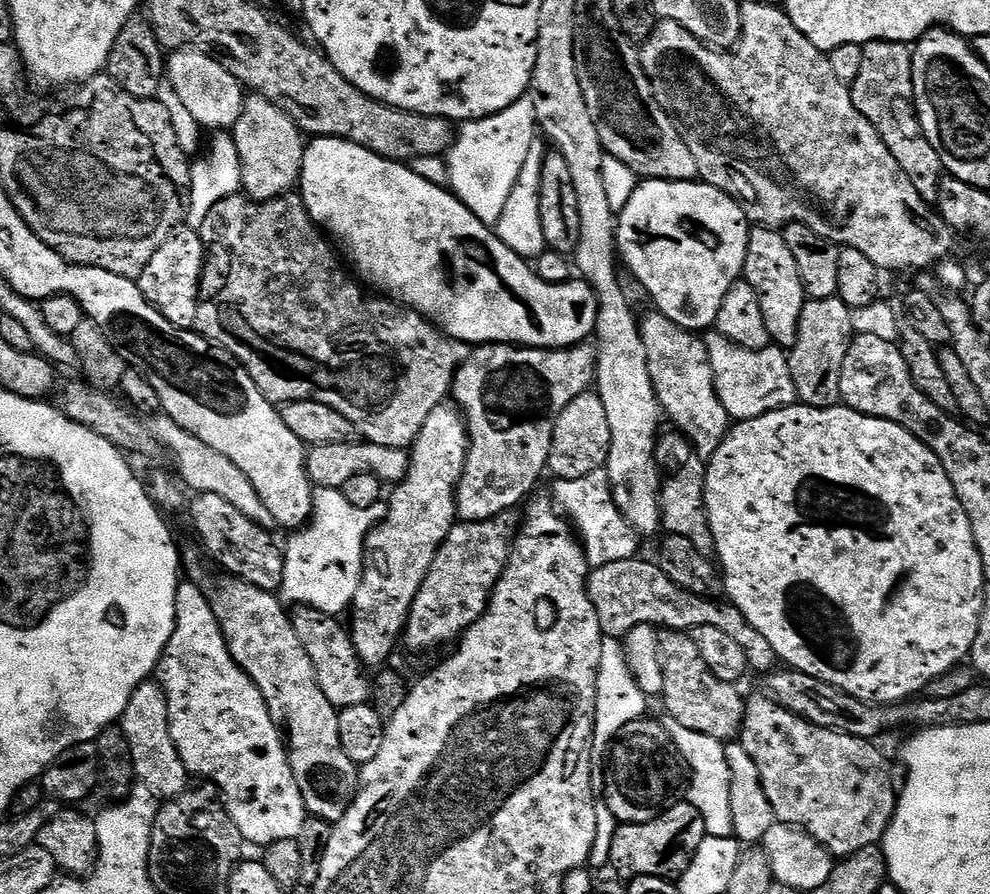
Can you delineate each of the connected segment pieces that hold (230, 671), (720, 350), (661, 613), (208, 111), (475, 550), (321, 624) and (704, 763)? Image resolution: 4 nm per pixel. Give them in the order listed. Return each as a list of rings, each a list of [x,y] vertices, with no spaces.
[[[182,582],[176,588],[176,625],[160,660],[158,683],[168,703],[170,738],[174,738],[182,762],[193,777],[205,776],[205,781],[215,785],[242,838],[249,845],[259,846],[298,840],[309,814],[302,802],[302,790],[294,782],[294,770],[290,770],[286,741],[270,718],[258,686],[234,662],[218,618],[199,583]]]
[[[715,330],[703,337],[710,354],[710,366],[714,370],[716,396],[726,406],[733,421],[758,418],[767,412],[785,408],[797,403],[794,378],[790,378],[788,352],[779,346],[769,346],[762,350],[750,350],[730,342]]]
[[[640,559],[610,562],[588,573],[588,593],[605,637],[623,638],[634,626],[643,624],[687,633],[698,626],[718,626],[718,630],[723,630],[741,648],[742,654],[746,654],[746,662],[753,673],[767,674],[777,667],[778,657],[770,642],[750,626],[748,619],[732,603],[720,604],[719,599],[708,600],[705,596],[690,594],[690,590],[682,590],[682,586],[670,582],[659,563]]]
[[[191,46],[175,49],[166,60],[166,80],[173,84],[191,117],[204,130],[231,130],[236,127],[238,118],[242,118],[246,95],[244,85],[209,53]]]
[[[515,511],[503,512],[489,520],[457,522],[452,527],[430,566],[430,574],[426,574],[414,598],[412,609],[408,611],[402,633],[403,647],[405,644],[412,652],[428,652],[443,644],[451,645],[459,641],[478,618],[482,618],[492,600],[498,578],[502,578],[508,565],[517,528]]]
[[[297,607],[291,617],[294,634],[298,634],[298,642],[302,642],[306,655],[314,666],[314,674],[318,678],[322,694],[326,694],[326,702],[330,702],[338,710],[369,703],[370,676],[364,673],[367,672],[366,666],[358,658],[351,631],[345,625],[343,628],[337,617],[322,610]]]
[[[669,715],[663,717],[662,723],[674,746],[678,746],[680,756],[690,773],[686,796],[698,810],[698,814],[702,814],[708,835],[714,838],[731,837],[734,824],[730,818],[730,766],[726,766],[725,741],[706,738],[706,734],[698,734],[698,730],[686,730],[686,726],[674,722],[674,718]]]

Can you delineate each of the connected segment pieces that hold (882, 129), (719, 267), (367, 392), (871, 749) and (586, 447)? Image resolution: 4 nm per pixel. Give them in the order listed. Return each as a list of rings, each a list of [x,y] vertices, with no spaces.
[[[875,40],[864,45],[862,66],[858,69],[858,78],[850,86],[852,101],[857,110],[878,130],[886,150],[894,154],[894,162],[906,170],[906,178],[914,182],[914,190],[927,204],[935,205],[938,198],[938,186],[945,175],[938,150],[930,146],[916,116],[914,98],[914,70],[912,69],[912,48],[906,44]]]
[[[650,180],[637,183],[630,202],[618,213],[616,251],[623,267],[646,286],[655,311],[688,332],[704,334],[715,325],[730,286],[741,279],[750,221],[722,190],[696,180]]]
[[[295,191],[286,192],[276,200],[251,200],[249,196],[243,194],[226,198],[218,202],[218,206],[210,210],[210,214],[206,214],[206,222],[202,222],[198,231],[201,238],[204,239],[206,259],[204,276],[200,279],[200,305],[194,325],[195,331],[212,343],[225,348],[248,371],[250,378],[254,378],[254,386],[258,386],[258,390],[272,404],[283,406],[299,400],[322,402],[338,410],[342,418],[349,420],[367,443],[405,450],[411,449],[417,438],[420,437],[422,426],[426,426],[426,418],[430,418],[430,410],[445,403],[449,395],[452,378],[456,375],[458,367],[456,352],[452,349],[453,341],[414,309],[405,308],[403,304],[398,304],[395,300],[385,298],[383,295],[373,294],[361,287],[351,275],[348,277],[344,273],[343,266],[340,265],[341,257],[334,251],[329,237],[310,218],[303,196]]]
[[[761,694],[761,696],[748,696],[744,705],[744,725],[740,727],[738,742],[754,758],[754,766],[758,766],[758,774],[762,778],[762,790],[766,790],[766,798],[770,798],[770,806],[774,810],[777,821],[781,824],[793,824],[806,834],[810,834],[819,842],[834,858],[845,858],[858,854],[858,850],[875,848],[883,841],[886,830],[896,813],[896,801],[898,799],[898,784],[892,781],[892,768],[888,765],[888,760],[875,747],[873,741],[863,740],[857,736],[851,736],[845,732],[835,732],[829,728],[823,728],[817,724],[811,724],[808,720],[803,720],[798,714],[786,710],[776,703],[771,696]]]
[[[595,391],[583,392],[562,414],[558,414],[554,426],[554,438],[550,442],[547,471],[553,472],[556,480],[586,478],[594,470],[604,468],[610,454],[610,421],[606,419],[606,406]]]

